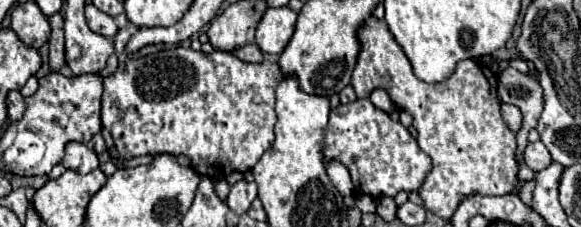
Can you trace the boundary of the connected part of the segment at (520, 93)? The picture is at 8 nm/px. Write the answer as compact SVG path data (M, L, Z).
M505 68L499 74L497 86L499 100L505 104L513 104L523 112L523 128L517 134L519 150L527 146L527 132L537 126L537 118L541 116L541 86L537 82L537 72L521 74L515 68Z

